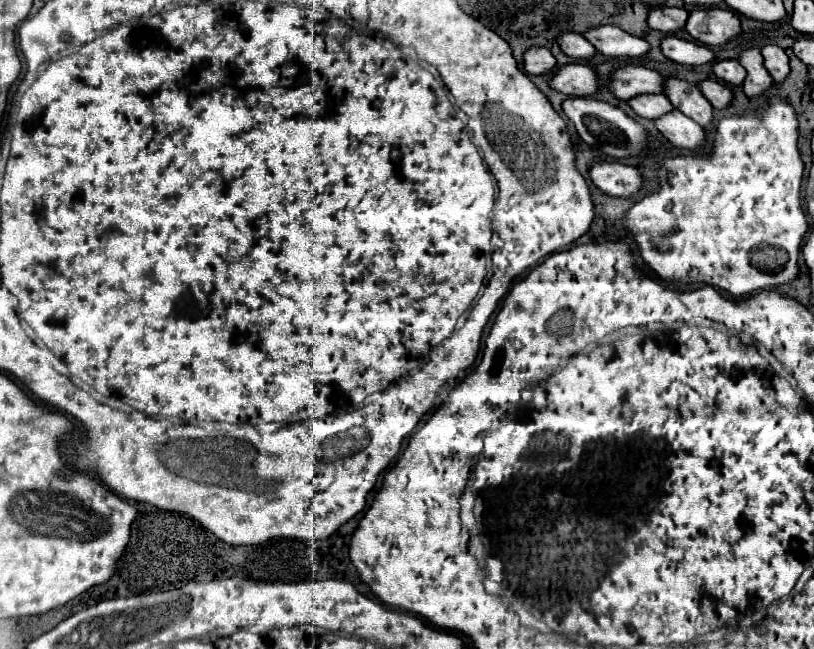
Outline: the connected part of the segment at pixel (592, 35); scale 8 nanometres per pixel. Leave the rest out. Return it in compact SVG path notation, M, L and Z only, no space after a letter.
M615 24L593 26L583 36L595 46L597 52L611 58L623 58L623 56L635 58L649 50L649 44L643 38L631 36Z

